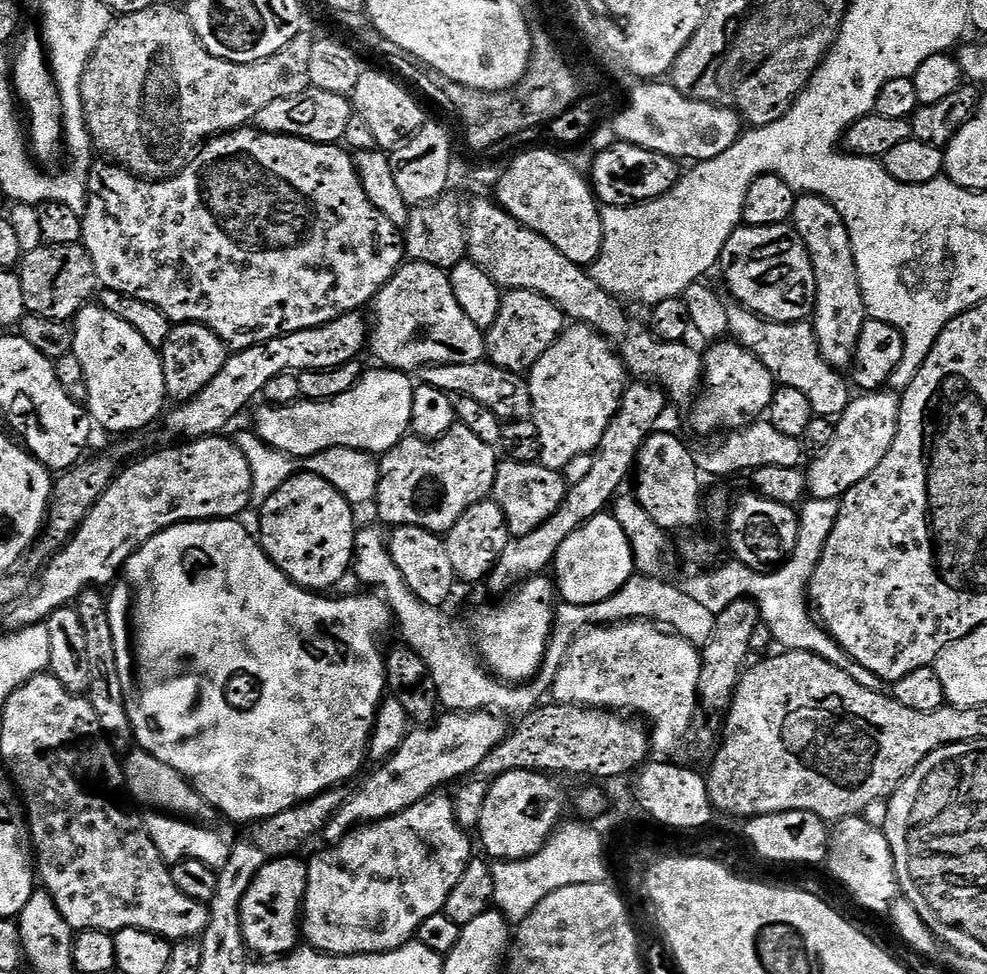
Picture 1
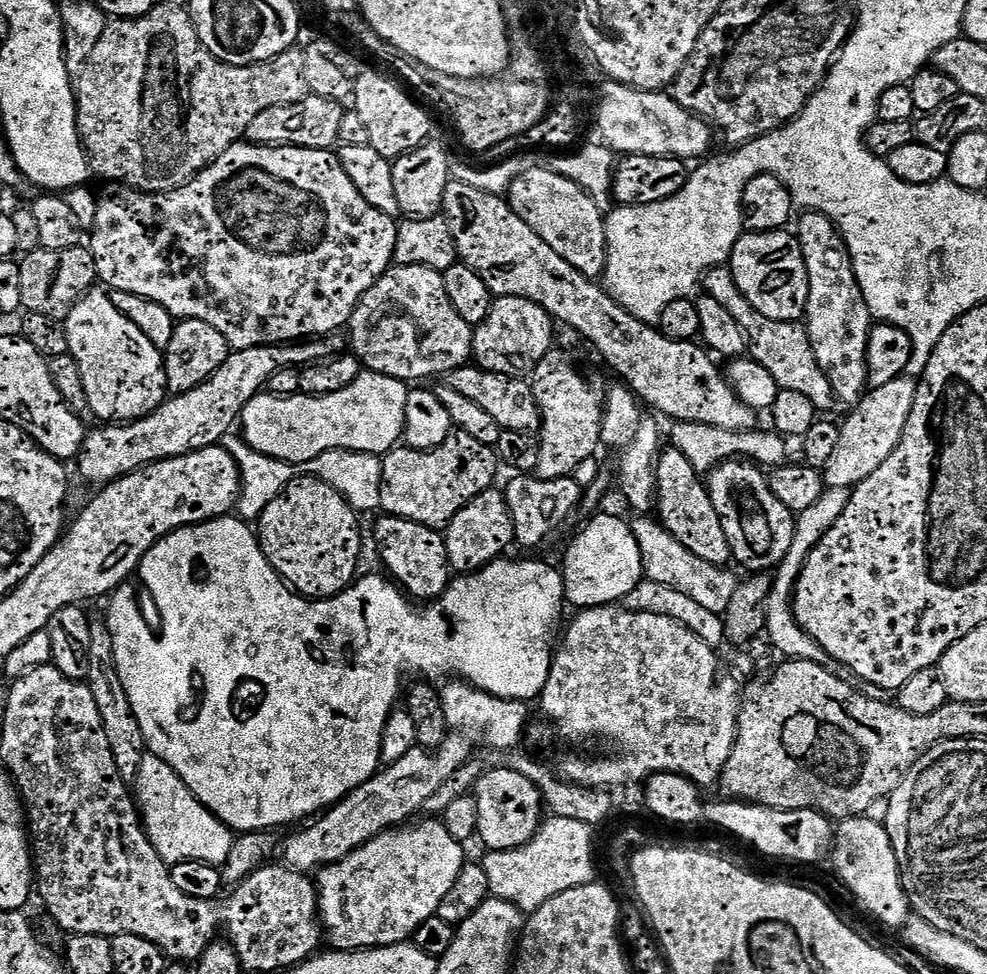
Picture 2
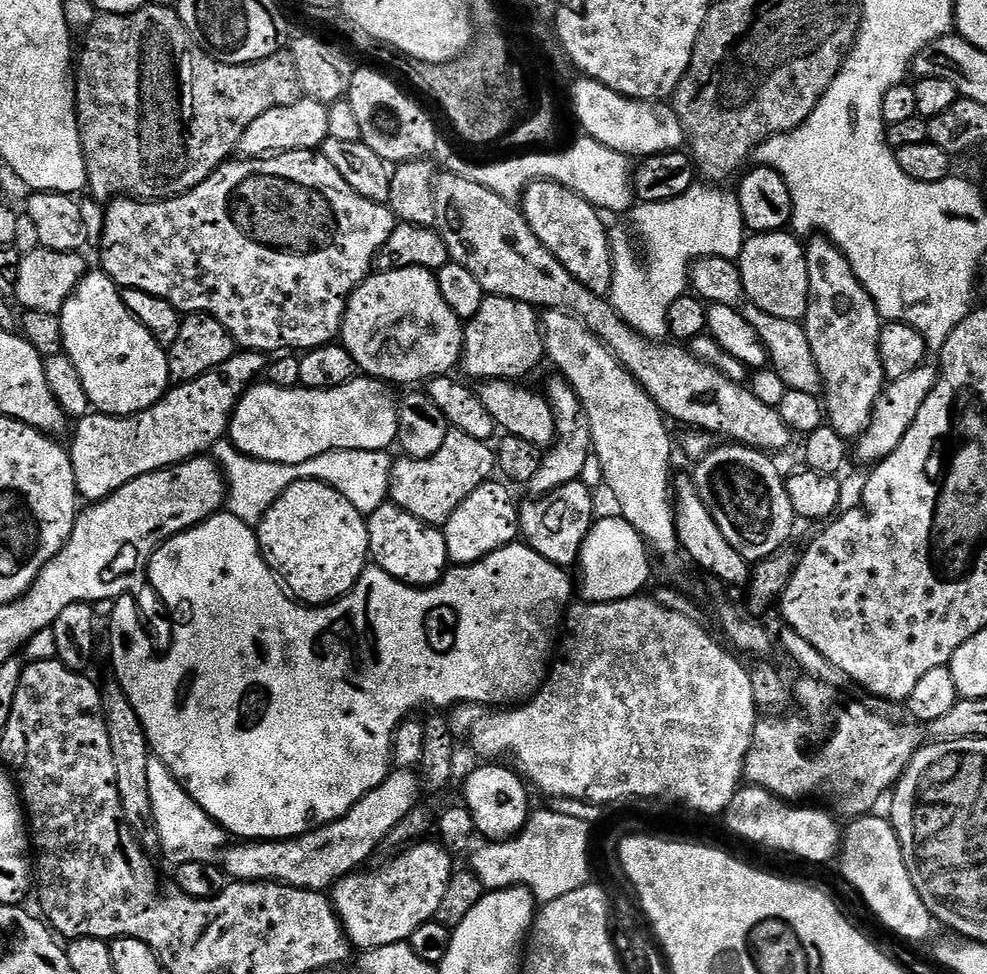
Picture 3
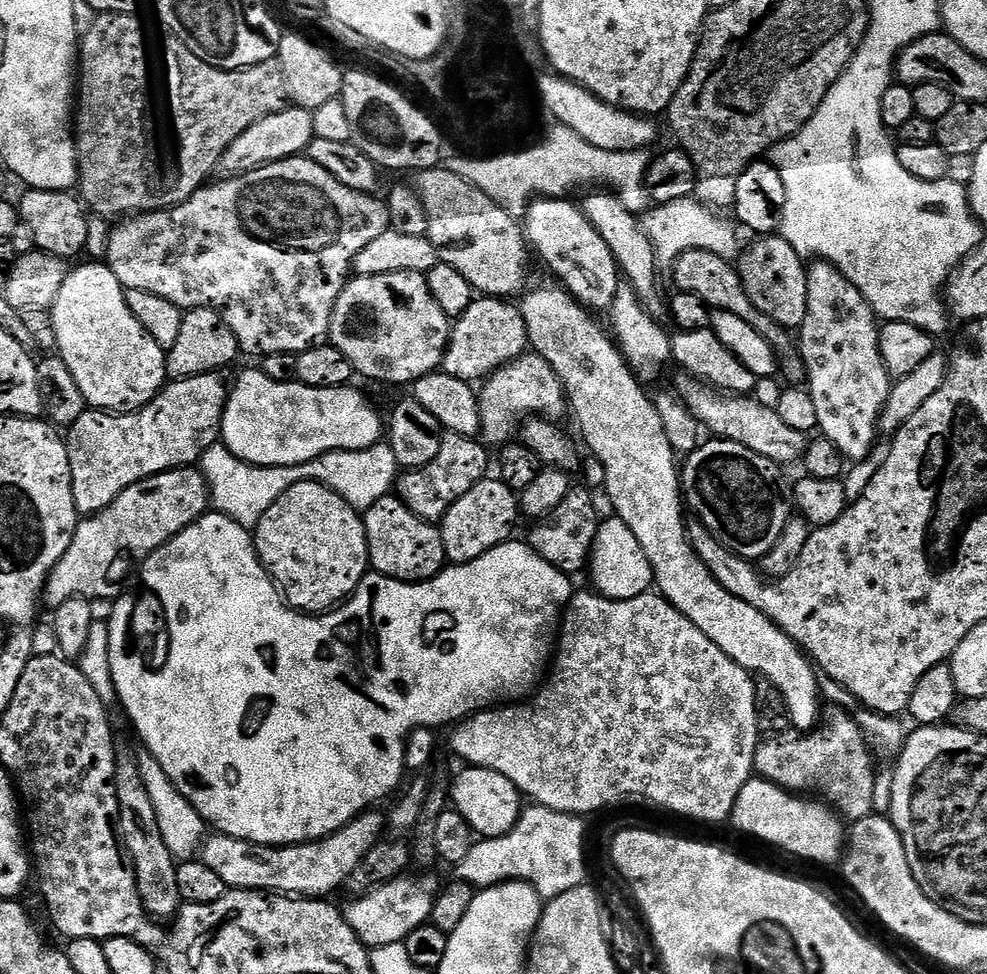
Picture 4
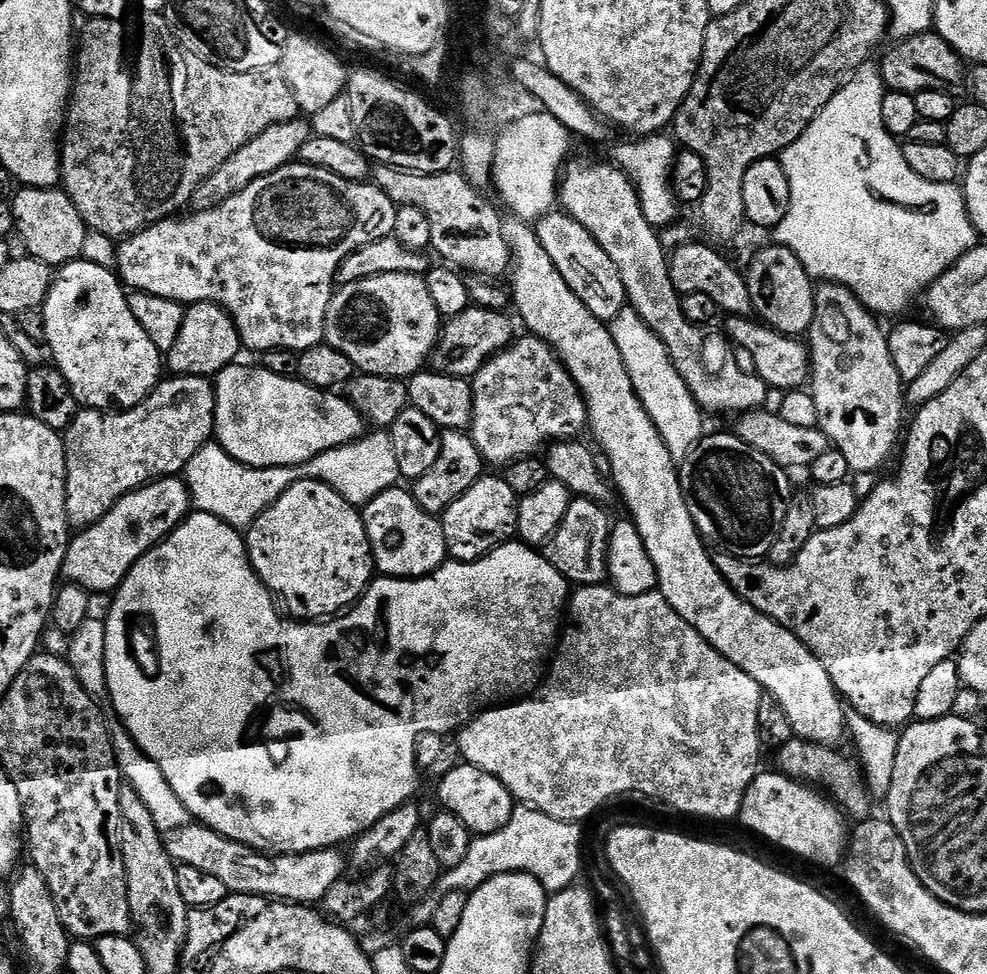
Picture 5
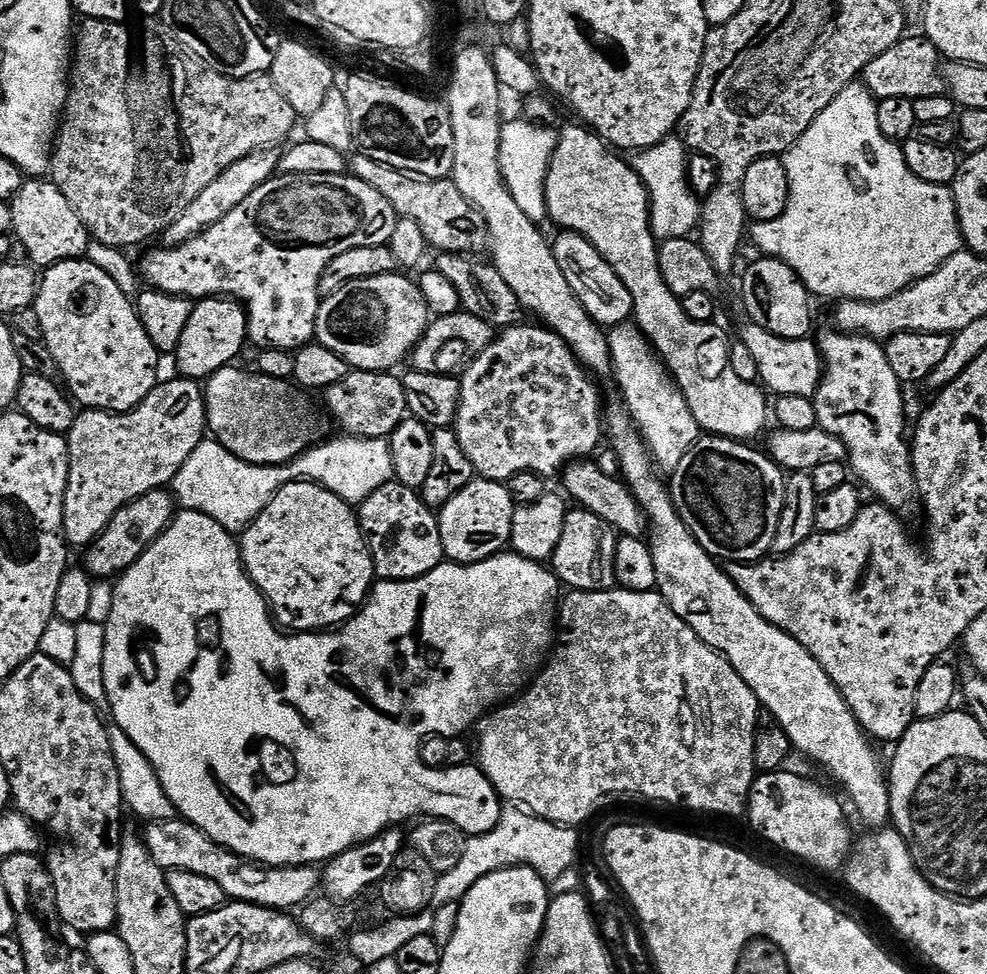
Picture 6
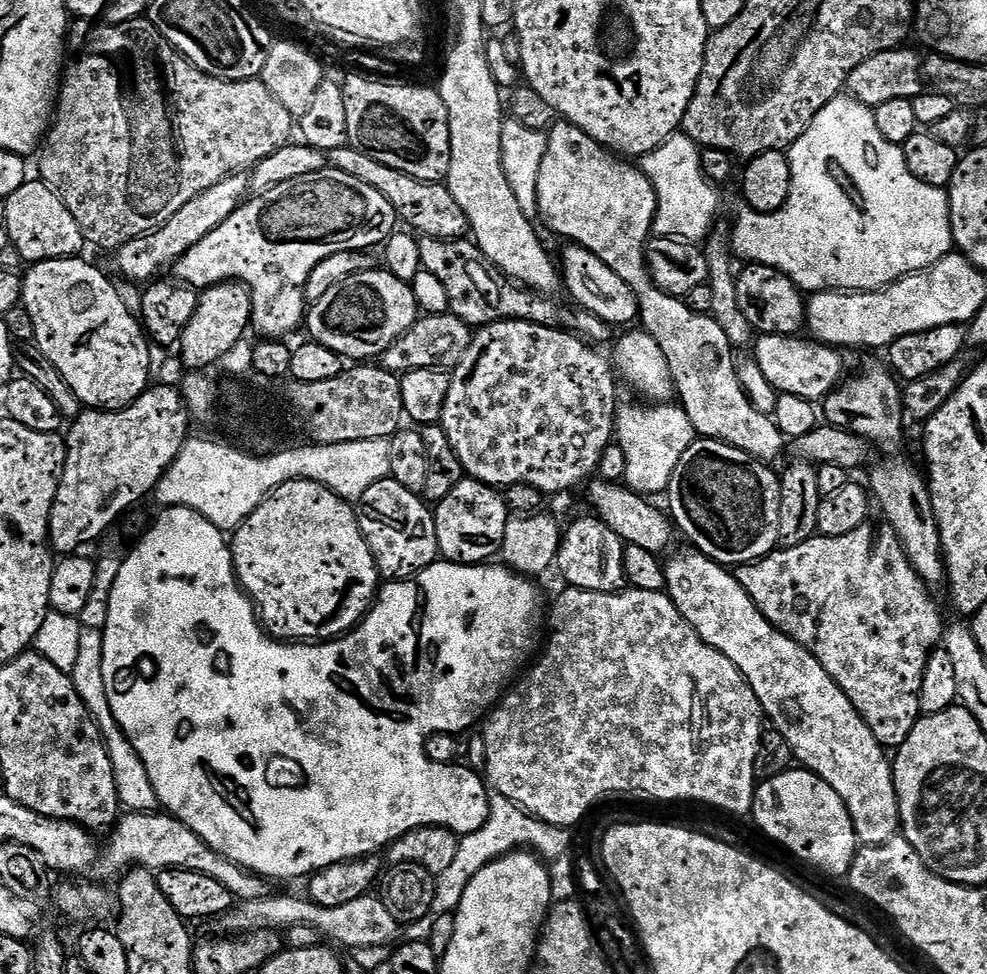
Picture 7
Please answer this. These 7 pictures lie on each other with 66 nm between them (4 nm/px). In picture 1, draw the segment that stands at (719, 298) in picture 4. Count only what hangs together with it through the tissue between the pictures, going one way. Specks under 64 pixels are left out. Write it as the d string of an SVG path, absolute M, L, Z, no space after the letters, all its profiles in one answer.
M732 302L728 304L728 330L747 352L754 353L762 362L762 366L770 370L777 385L806 394L817 417L838 418L854 399L850 384L848 389L847 382L840 377L843 375L832 368L820 353L816 329L811 323L766 320L757 312L745 308L743 304Z

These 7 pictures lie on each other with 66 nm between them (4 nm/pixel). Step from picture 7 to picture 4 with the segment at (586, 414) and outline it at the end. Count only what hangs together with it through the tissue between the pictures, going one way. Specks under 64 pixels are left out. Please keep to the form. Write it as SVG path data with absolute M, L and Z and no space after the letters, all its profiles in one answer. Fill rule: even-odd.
M528 350L516 357L497 372L491 373L479 389L480 436L488 446L503 446L519 433L525 420L547 418L559 421L563 412L569 411L568 393L565 392L554 366L546 362L537 352ZM484 387L484 389L482 388Z

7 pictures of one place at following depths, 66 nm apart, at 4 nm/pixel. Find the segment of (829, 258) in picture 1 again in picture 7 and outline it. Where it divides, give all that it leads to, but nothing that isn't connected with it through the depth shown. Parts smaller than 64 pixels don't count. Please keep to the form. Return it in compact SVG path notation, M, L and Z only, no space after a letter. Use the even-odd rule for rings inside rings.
M887 367L884 368L868 368L864 376L845 379L829 396L824 397L823 419L836 428L853 432L872 446L898 443L906 421L904 397L897 377ZM884 460L881 464L874 464L871 465L872 477L866 480L866 484L879 511L880 508L884 511L883 519L894 530L900 545L908 555L908 560L925 584L943 585L946 580L944 546L932 501L932 491L928 489L925 473L916 472L915 466L908 460Z

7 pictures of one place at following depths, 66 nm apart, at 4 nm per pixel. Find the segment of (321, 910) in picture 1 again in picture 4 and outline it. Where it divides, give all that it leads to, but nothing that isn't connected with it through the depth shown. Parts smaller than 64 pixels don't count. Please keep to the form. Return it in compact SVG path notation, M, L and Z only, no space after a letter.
M399 875L395 880L369 889L364 895L357 895L353 904L346 908L348 925L369 949L403 944L410 933L418 930L418 926L429 923L437 895L438 883L434 877Z

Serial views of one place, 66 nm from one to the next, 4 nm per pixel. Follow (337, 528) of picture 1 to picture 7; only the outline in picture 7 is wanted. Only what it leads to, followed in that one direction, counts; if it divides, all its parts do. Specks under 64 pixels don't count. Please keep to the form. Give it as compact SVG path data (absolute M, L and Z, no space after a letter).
M291 480L283 484L277 492L272 493L263 504L258 506L258 510L254 510L254 514L250 514L250 518L246 518L246 522L242 522L236 529L231 537L230 547L232 565L236 568L236 578L240 581L241 588L251 596L263 627L281 642L327 642L351 632L375 604L377 591L382 584L382 577L376 568L375 560L372 559L370 546L365 544L364 535L358 526L357 509L349 501L332 495L330 489L309 480Z

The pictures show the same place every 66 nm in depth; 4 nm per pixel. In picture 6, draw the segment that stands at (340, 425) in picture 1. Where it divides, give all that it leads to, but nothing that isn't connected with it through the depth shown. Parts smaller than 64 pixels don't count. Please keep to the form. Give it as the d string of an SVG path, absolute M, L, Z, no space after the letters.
M229 366L208 377L203 389L208 432L230 454L246 462L289 464L321 439L320 420L295 383Z

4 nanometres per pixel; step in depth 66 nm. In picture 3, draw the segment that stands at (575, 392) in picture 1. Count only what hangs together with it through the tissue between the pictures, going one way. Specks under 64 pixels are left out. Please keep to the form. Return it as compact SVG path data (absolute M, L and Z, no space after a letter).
M556 374L553 377L546 389L546 395L554 414L558 439L545 451L542 470L538 470L538 474L534 474L532 481L526 485L527 491L532 491L529 493L533 497L549 496L554 490L578 480L582 474L582 466L586 466L586 458L592 452L592 435L584 418L584 407L580 404L578 394L563 376Z

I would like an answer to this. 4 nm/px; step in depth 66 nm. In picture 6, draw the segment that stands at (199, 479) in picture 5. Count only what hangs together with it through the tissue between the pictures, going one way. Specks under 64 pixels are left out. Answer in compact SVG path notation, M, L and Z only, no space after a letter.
M349 434L341 435L339 438L341 440L325 439L317 443L289 464L251 464L230 454L230 450L226 450L226 446L219 444L216 439L205 438L198 446L198 450L194 450L194 454L190 454L186 462L182 462L178 474L172 479L170 491L181 509L206 514L214 518L218 526L233 534L243 533L244 529L254 522L254 518L258 518L258 514L266 510L274 494L278 494L278 490L282 490L287 484L293 484L296 480L309 480L312 484L320 484L346 503L358 506L363 500L370 498L374 490L393 483L392 452L388 448L387 439L364 439Z

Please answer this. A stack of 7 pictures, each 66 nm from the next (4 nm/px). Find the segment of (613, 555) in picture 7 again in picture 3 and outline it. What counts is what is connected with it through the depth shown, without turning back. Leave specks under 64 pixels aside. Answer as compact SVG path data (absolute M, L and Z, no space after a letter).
M578 479L554 490L549 496L528 498L525 504L523 501L519 505L520 536L523 543L559 568L571 569L571 564L573 567L579 561L582 542L586 542L586 534L590 534L597 515L596 508L592 505L592 496L593 489Z

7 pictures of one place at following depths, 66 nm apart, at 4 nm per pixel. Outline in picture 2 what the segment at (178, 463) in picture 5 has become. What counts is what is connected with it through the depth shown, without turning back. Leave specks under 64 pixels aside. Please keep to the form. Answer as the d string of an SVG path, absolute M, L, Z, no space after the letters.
M333 334L330 336L317 336L315 338L305 338L295 342L289 342L286 344L263 344L262 346L250 346L249 348L237 348L229 351L226 362L222 362L222 366L218 366L218 370L214 370L214 374L210 374L210 378L206 378L206 382L202 382L202 386L194 386L194 390L186 390L186 394L178 394L177 396L169 395L165 399L163 404L159 404L158 407L151 412L148 416L143 416L141 420L134 420L131 422L116 422L111 426L96 426L96 428L87 433L84 437L84 445L80 447L80 455L78 457L78 465L80 464L80 476L84 480L89 480L90 483L96 484L95 486L103 486L105 484L112 483L113 480L121 480L126 474L131 472L137 472L139 468L144 468L148 464L153 464L159 460L165 460L166 458L174 458L175 456L185 456L190 454L194 450L202 450L203 448L217 447L223 441L224 437L229 435L237 427L240 415L244 407L248 405L256 396L261 395L265 391L268 380L278 370L283 368L303 368L305 364L317 364L320 360L329 360L332 356L339 356L345 351L346 340L343 335Z

